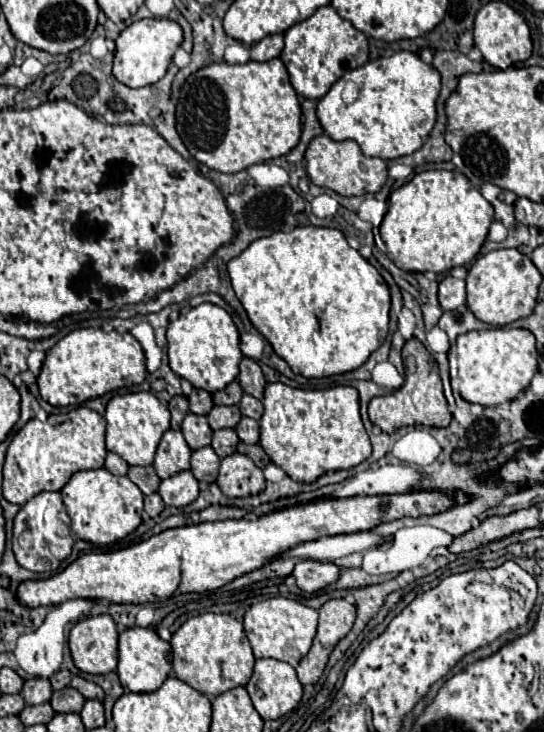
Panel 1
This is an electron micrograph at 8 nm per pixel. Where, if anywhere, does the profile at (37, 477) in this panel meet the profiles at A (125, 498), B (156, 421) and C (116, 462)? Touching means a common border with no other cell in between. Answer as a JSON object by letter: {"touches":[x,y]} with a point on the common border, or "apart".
{"A":{"touches":[77,472]},"B":{"touches":[105,432]},"C":{"touches":[104,459]}}

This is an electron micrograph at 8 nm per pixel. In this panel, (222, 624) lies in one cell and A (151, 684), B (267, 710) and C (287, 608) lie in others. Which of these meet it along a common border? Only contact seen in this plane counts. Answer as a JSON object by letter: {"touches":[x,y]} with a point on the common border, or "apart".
{"A":{"touches":[170,658]},"B":{"touches":[251,673]},"C":{"touches":[248,640]}}

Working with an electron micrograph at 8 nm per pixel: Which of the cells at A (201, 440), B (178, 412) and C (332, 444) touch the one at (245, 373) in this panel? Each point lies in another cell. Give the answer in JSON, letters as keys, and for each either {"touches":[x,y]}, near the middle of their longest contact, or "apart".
{"A":"apart","B":"apart","C":{"touches":[263,391]}}

